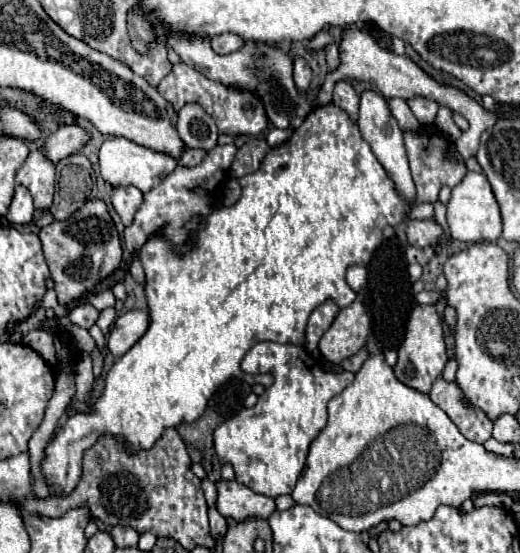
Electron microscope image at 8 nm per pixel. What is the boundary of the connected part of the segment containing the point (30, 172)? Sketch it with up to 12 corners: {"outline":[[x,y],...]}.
{"outline":[[33,149],[17,171],[37,209],[49,207],[55,163]]}

